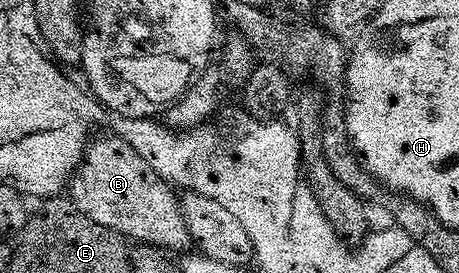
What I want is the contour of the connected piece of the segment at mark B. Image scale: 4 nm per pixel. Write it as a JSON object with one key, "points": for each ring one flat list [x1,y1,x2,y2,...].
{"points":[[122,136,97,137,83,150,83,159,71,175,70,204,75,212,85,214,89,219,93,219,93,223,101,223,101,227,109,227,112,233,120,233,124,239,130,239,132,242,162,247,167,251,186,250,192,244,191,232,188,231,183,218,181,201,176,190,164,181,155,172,155,167,150,165]]}

